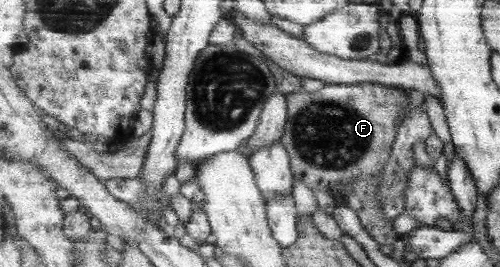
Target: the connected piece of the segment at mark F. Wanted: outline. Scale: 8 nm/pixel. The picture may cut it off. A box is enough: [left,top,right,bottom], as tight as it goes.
[280,82,410,245]

